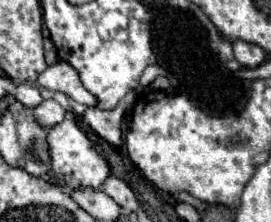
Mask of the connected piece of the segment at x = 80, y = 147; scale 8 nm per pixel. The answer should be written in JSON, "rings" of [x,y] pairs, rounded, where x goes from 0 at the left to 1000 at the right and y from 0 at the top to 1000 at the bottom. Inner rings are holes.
{"rings":[[[236,536],[221,563],[185,581],[177,653],[185,653],[192,761],[199,761],[207,788],[236,797],[236,833],[244,842],[347,842],[347,851],[362,851],[391,815],[391,797],[406,788],[399,734],[354,689],[354,671],[339,662],[332,626],[258,536]]]}

